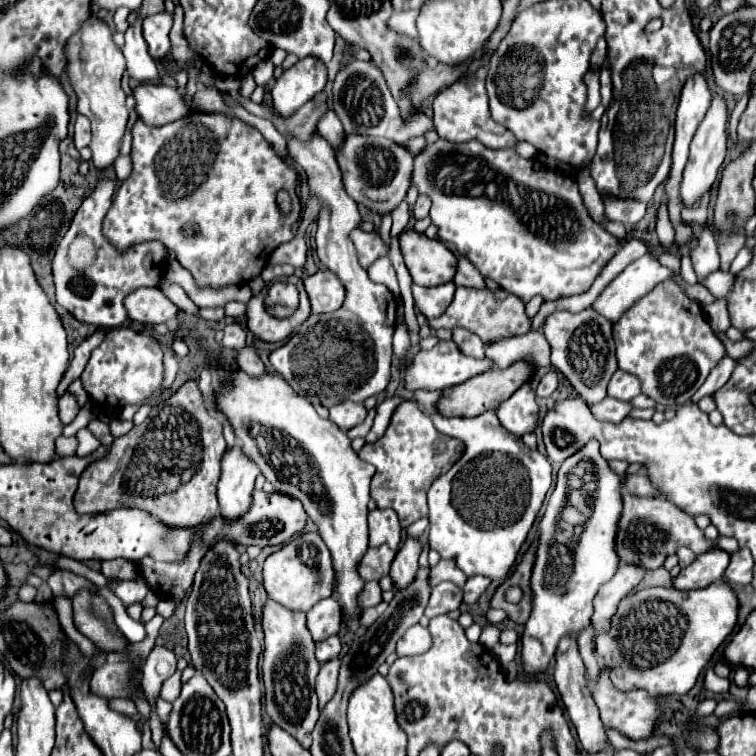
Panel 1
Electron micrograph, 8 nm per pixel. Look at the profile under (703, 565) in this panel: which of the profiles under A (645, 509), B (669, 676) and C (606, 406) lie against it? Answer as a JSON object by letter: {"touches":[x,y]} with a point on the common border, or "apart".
{"A":{"touches":[706,550]},"B":{"touches":[695,589]},"C":"apart"}

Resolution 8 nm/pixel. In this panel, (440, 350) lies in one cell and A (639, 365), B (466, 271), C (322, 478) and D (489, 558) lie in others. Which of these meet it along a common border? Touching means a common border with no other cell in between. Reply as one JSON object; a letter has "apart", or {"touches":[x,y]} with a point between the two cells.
{"A":"apart","B":"apart","C":"apart","D":{"touches":[428,391]}}

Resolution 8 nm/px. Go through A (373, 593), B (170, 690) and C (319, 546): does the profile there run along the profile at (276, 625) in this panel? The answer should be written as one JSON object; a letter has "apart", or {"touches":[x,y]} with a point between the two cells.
{"A":"apart","B":"apart","C":{"touches":[286,606]}}

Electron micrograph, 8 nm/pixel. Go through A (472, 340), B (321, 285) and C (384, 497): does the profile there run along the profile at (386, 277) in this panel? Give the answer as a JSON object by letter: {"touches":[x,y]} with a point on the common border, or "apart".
{"A":"apart","B":"apart","C":"apart"}

